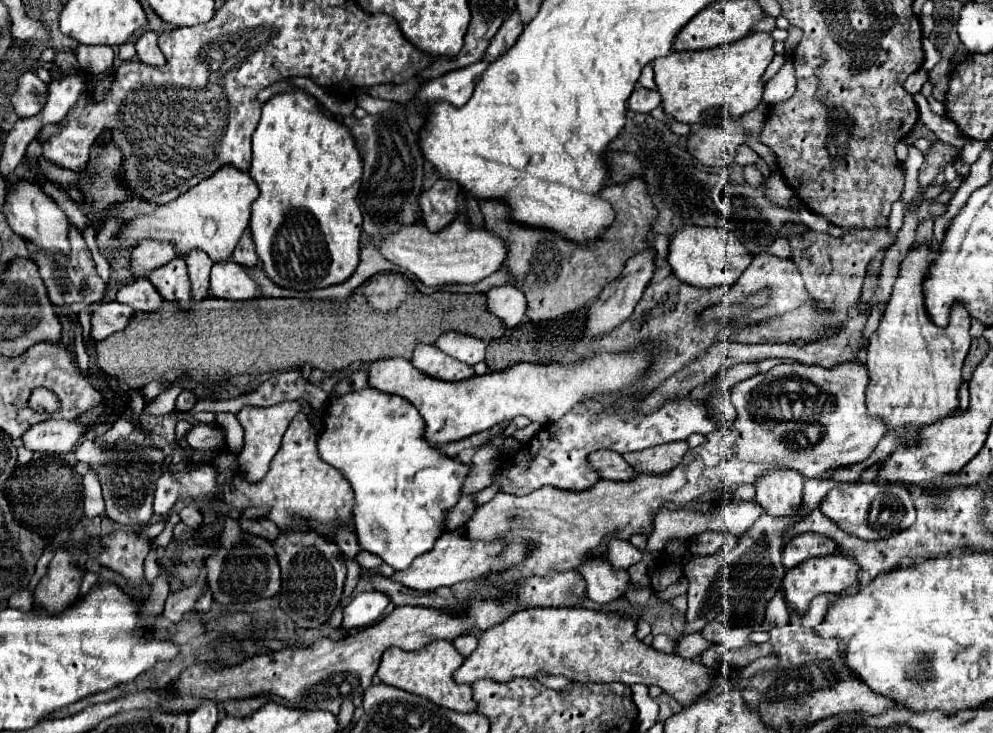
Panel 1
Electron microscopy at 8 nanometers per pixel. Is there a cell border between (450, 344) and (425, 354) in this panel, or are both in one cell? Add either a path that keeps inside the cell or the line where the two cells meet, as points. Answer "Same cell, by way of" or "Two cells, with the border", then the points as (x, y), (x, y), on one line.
Two cells, with the border (435, 344), (446, 355), (476, 367)

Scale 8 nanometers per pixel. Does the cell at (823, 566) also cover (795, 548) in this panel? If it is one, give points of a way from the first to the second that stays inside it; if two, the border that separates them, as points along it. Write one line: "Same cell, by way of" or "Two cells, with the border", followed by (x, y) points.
Two cells, with the border (787, 570), (795, 568), (796, 566), (806, 561), (807, 559), (815, 557), (833, 556), (833, 554), (839, 552)

